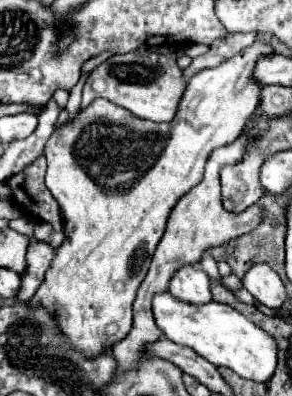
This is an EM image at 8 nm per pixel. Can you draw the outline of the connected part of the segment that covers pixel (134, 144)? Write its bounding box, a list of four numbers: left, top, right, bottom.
[32,40,276,358]

